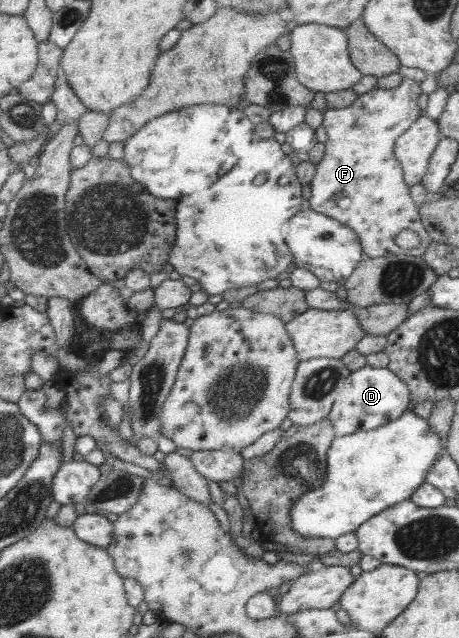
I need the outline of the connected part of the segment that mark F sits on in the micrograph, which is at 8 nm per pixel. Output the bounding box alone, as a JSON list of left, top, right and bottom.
[307,77,433,258]

